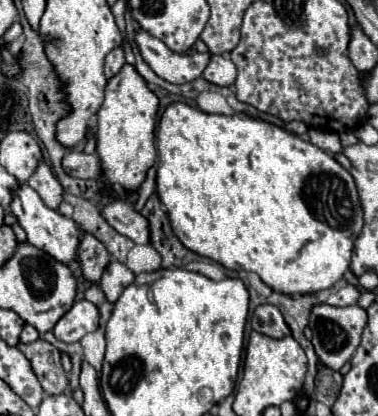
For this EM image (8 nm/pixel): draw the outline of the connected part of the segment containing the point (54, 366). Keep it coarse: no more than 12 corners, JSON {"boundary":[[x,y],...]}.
{"boundary":[[43,339],[19,349],[45,393],[67,391],[61,353]]}

